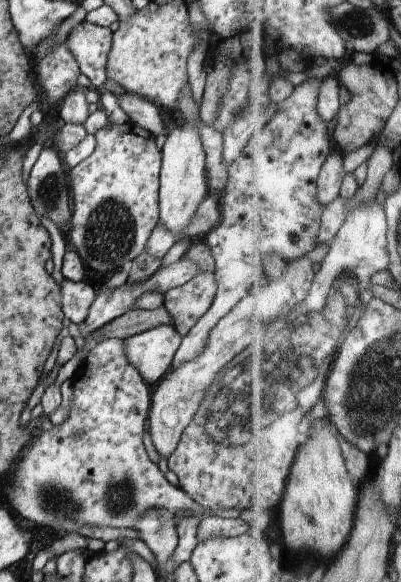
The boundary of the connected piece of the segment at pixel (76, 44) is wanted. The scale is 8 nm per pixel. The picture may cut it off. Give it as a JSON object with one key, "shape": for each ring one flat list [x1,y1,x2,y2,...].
{"shape":[[81,21,70,30,64,45,73,55,80,72,91,81,92,88,99,94,107,94,106,64,112,45,111,29]]}

